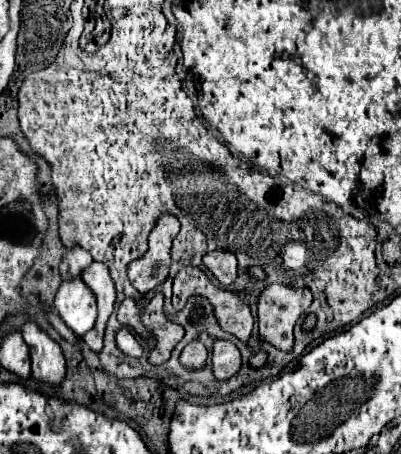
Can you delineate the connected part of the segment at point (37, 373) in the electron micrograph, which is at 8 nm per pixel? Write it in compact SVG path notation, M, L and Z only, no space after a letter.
M28 321L22 329L22 337L30 347L32 377L40 383L60 385L66 375L64 355L58 343L54 343L36 323Z

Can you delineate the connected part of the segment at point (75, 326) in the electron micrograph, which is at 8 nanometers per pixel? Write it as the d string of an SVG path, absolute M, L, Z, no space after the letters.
M82 279L64 281L60 285L54 297L54 309L78 337L84 337L96 321L96 299Z

